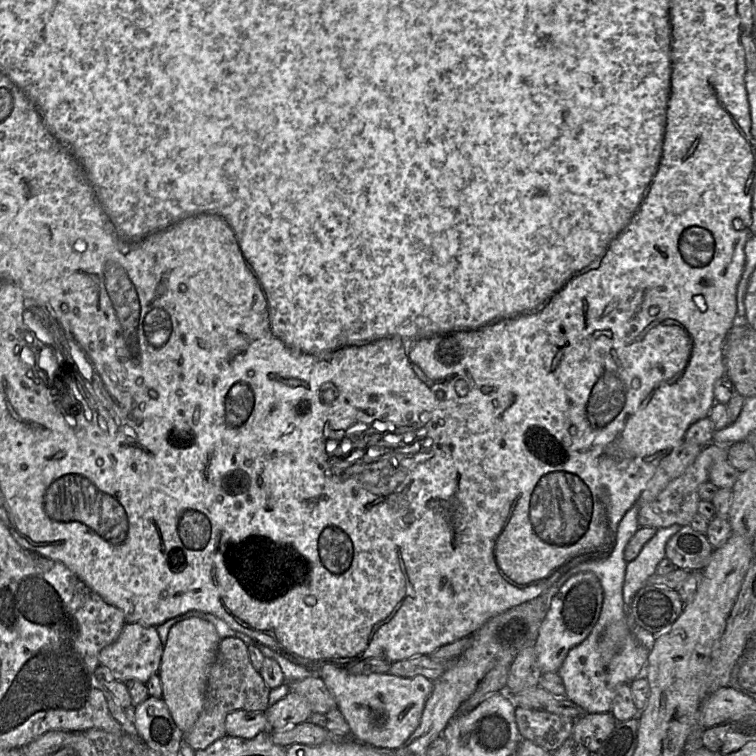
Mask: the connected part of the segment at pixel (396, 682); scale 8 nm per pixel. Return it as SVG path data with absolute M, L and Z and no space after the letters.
M324 665L318 672L337 702L350 727L351 737L358 742L384 750L397 750L420 724L433 681L417 675L404 678L390 673L351 674L346 667Z

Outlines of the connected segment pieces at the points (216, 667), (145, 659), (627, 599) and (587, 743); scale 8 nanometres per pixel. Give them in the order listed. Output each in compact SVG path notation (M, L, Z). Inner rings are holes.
M239 638L221 639L209 672L201 713L193 727L184 733L184 743L195 751L207 748L226 735L225 720L229 713L237 710L265 712L269 707L269 694L270 688L250 662L248 645Z
M126 623L118 638L101 650L99 662L110 670L115 679L121 682L138 680L146 684L152 675L158 673L163 651L164 646L155 626Z
M673 524L667 528L657 529L655 535L644 544L639 555L627 562L623 583L623 600L627 607L630 606L635 594L648 584L649 578L656 573L657 565L666 557L666 543L681 528L681 525Z
M611 712L584 715L575 720L571 739L594 753L607 740L616 723Z

